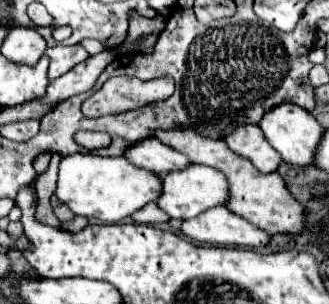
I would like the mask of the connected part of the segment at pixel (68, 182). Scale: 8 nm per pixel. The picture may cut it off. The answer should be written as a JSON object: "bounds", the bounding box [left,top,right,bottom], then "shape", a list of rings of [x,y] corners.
{"bounds":[55,153,161,223],"shape":[[[91,153],[69,155],[61,159],[55,195],[61,203],[69,205],[75,215],[99,219],[103,223],[119,223],[161,197],[161,179],[147,169],[135,167],[125,157],[97,157]]]}

